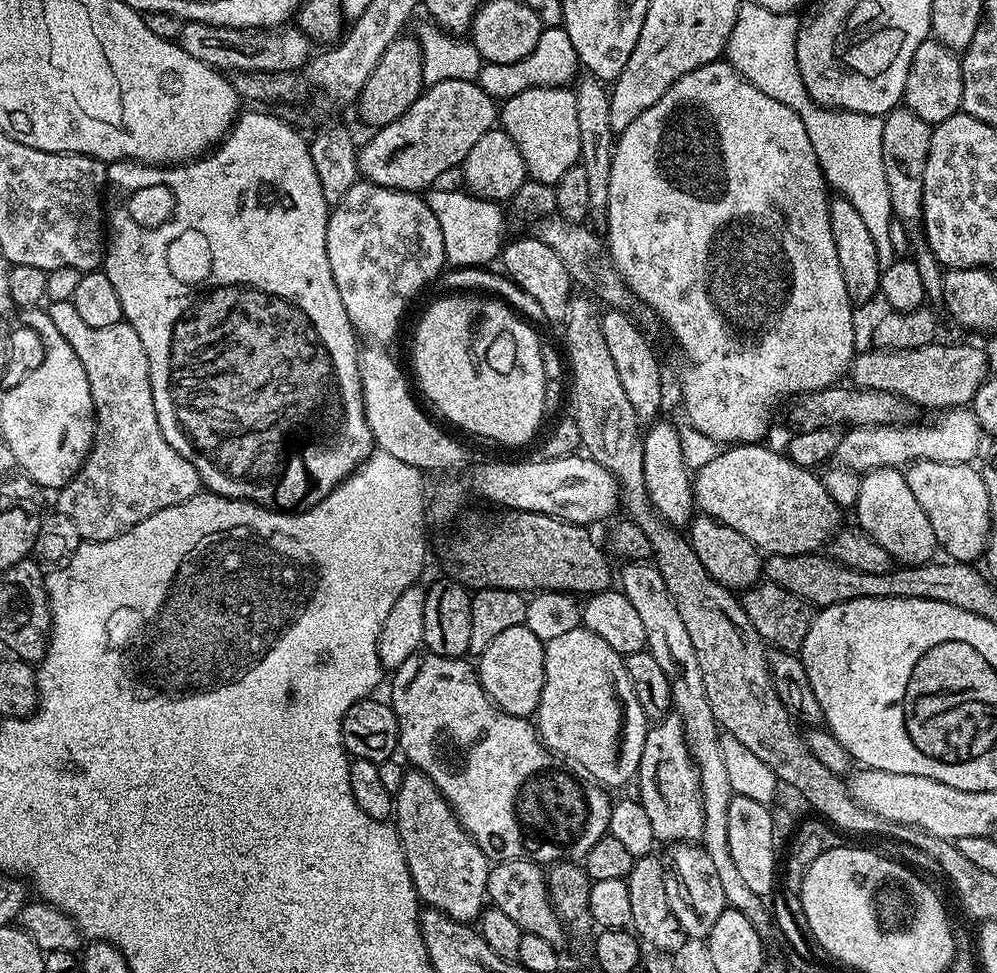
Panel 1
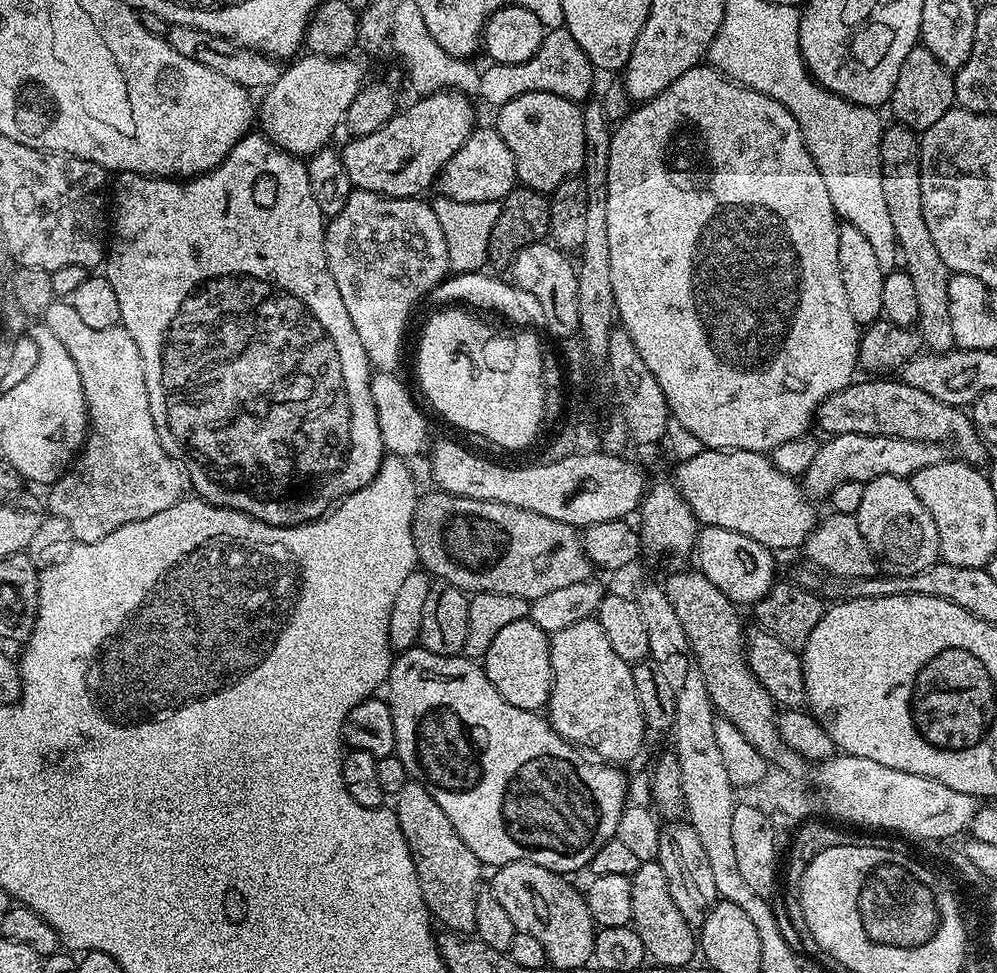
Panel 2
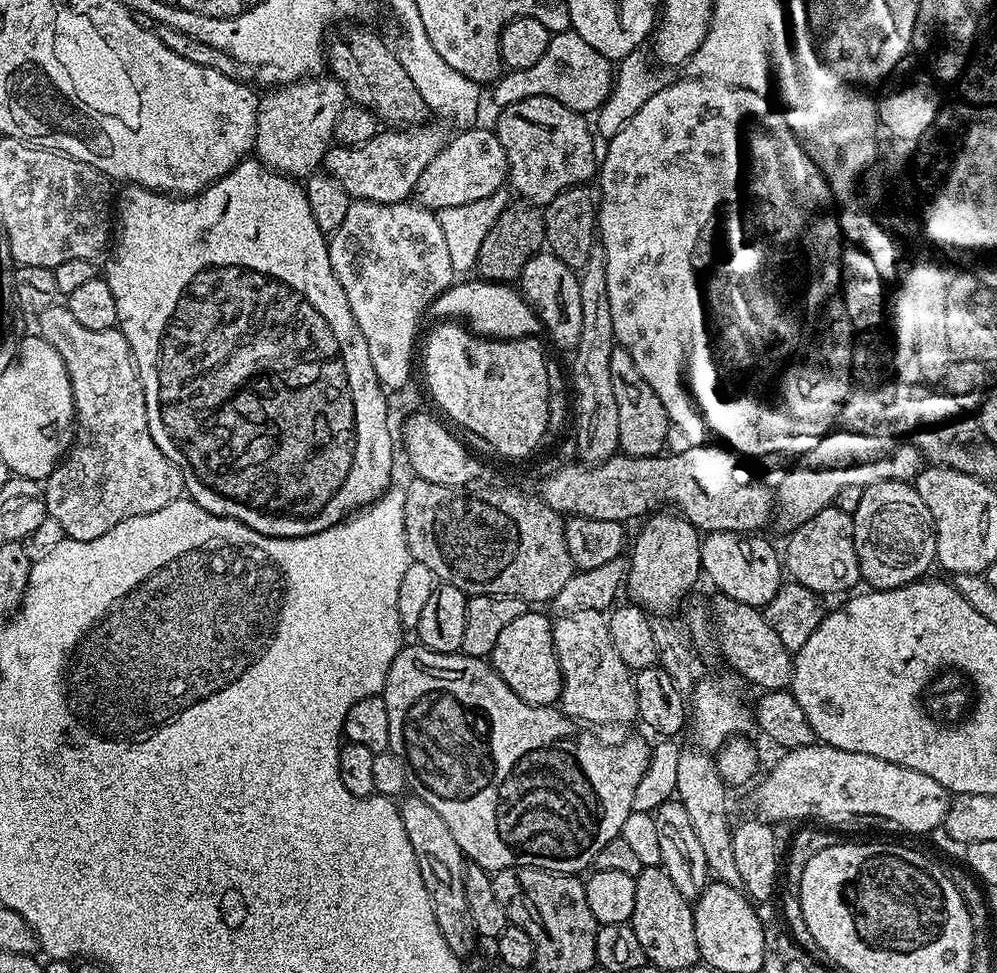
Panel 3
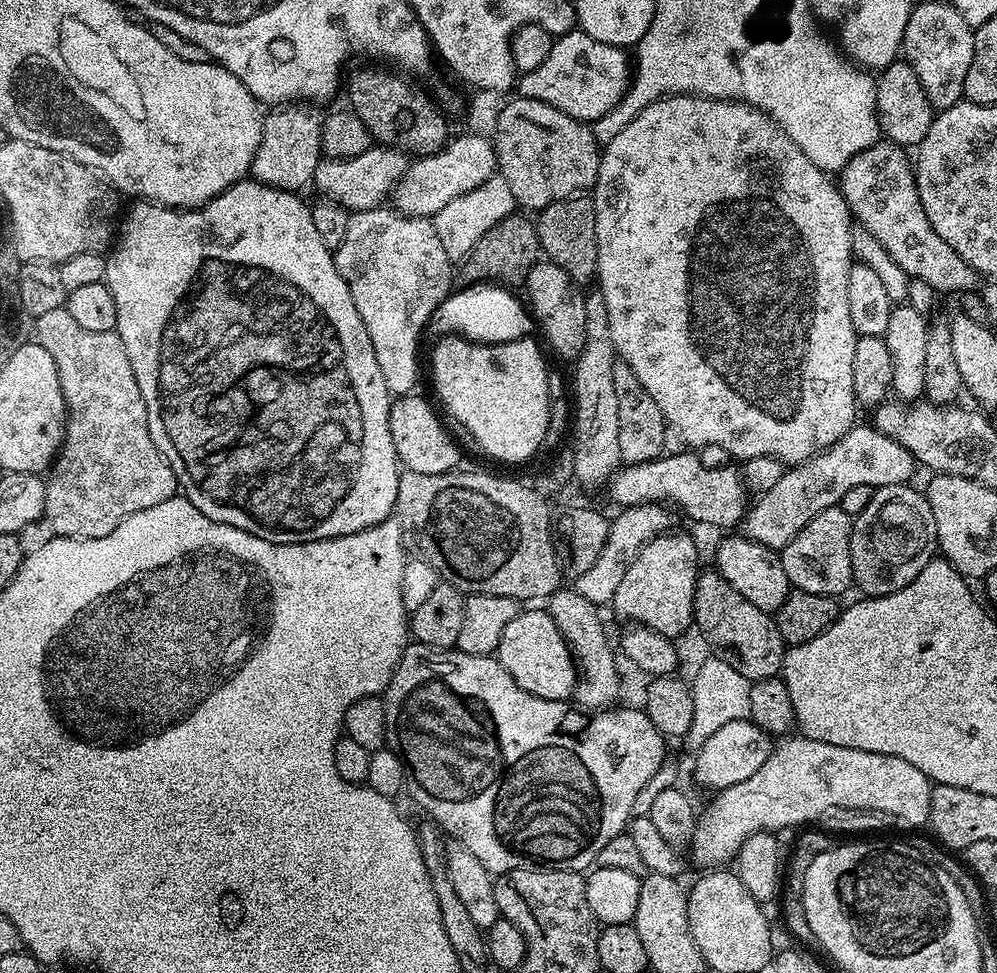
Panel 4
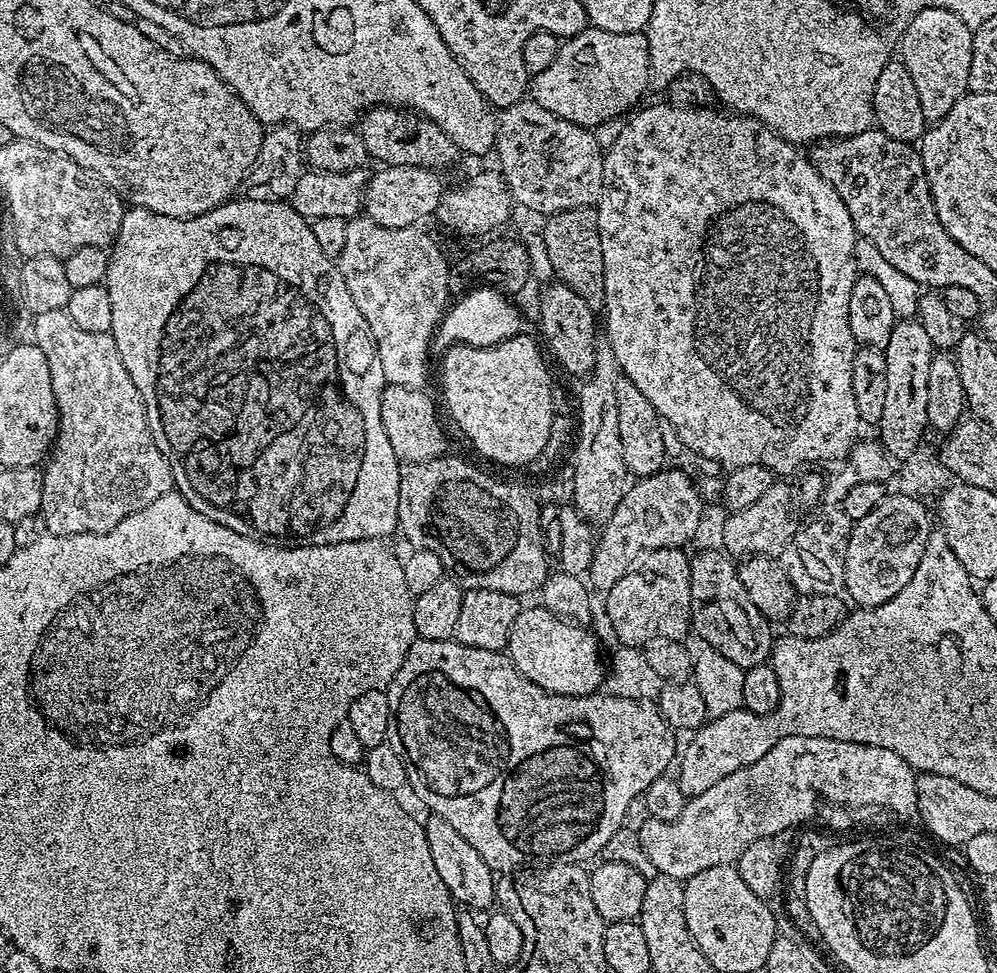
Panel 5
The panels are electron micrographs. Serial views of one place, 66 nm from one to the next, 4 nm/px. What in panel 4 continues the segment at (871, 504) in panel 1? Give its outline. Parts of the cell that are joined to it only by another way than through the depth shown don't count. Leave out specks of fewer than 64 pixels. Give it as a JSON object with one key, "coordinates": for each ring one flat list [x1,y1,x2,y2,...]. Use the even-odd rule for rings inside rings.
{"coordinates":[[891,484,882,490,888,496,881,502,880,508,869,506,863,514,855,517,852,526,852,578,855,587,861,588,863,595,868,598,889,596,902,590,910,582,922,574,922,570,937,555,936,527,934,526,934,510,930,510,930,502,923,491,915,492,908,484]]}

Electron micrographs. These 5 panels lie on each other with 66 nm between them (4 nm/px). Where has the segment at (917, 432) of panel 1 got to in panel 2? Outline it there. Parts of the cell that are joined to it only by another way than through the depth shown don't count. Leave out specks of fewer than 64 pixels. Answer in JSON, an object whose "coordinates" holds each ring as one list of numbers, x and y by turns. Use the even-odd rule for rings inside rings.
{"coordinates":[[842,434,825,439,821,443,818,454,814,454,814,462,805,470,802,487,809,497,831,497,832,491,840,484,851,480,867,482,879,476,893,476,908,480,918,470,926,470,926,466,934,466,945,459,946,452,939,444,918,442,910,438,894,438,893,436,863,436,862,434]]}

